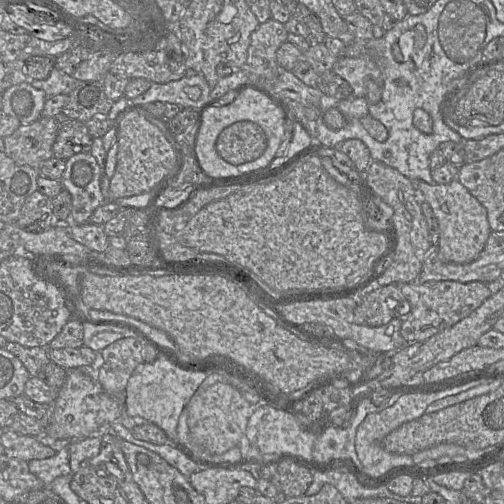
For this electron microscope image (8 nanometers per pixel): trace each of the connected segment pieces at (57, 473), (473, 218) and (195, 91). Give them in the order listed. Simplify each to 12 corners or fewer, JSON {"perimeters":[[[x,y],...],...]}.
{"perimeters":[[[69,443],[49,458],[28,461],[28,468],[46,486],[71,475]],[[410,179],[437,218],[437,255],[467,264],[485,247],[487,210],[458,179]],[[196,74],[152,83],[143,94],[122,97],[115,108],[160,101],[198,110],[210,99],[205,78]]]}

